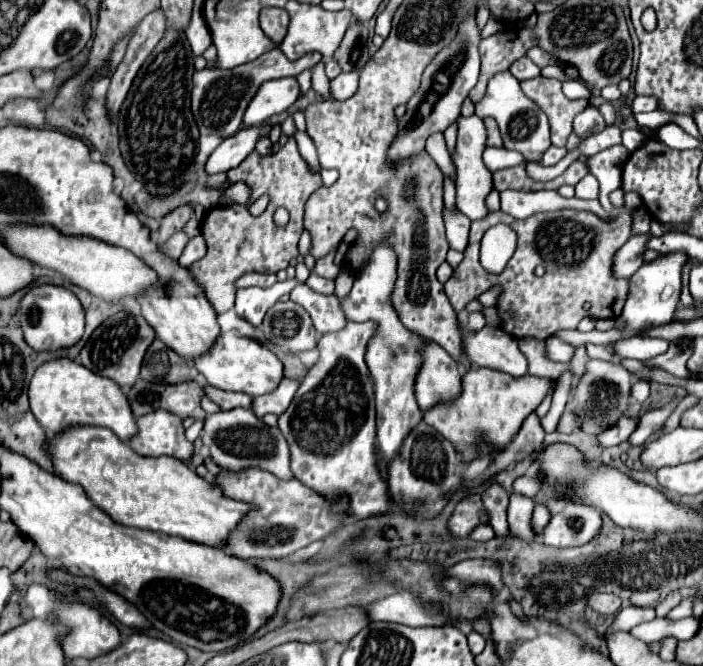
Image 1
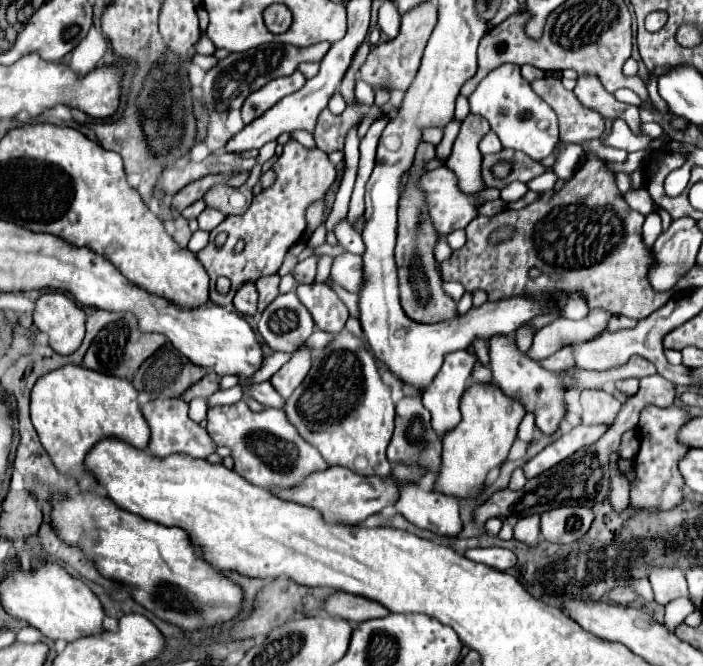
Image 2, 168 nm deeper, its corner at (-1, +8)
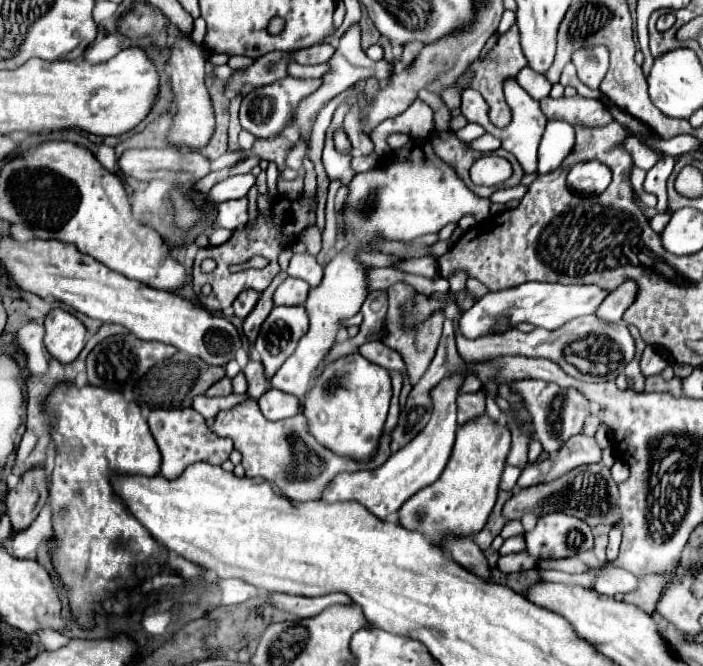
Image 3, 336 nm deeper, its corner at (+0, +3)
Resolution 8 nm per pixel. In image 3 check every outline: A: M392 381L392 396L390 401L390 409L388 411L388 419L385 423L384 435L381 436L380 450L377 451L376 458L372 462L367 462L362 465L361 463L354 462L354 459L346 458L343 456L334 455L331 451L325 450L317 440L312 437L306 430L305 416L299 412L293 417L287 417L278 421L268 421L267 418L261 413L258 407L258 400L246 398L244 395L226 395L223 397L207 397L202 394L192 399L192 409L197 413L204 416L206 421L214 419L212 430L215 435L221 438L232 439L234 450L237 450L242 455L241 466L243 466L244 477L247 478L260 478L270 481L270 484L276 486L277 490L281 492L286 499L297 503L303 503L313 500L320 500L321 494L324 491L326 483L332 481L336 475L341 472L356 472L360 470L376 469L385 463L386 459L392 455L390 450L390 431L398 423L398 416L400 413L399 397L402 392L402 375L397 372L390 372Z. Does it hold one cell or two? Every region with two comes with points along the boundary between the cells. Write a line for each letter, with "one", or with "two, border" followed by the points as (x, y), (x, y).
A: two, border (245, 397), (242, 401), (222, 409), (214, 418)

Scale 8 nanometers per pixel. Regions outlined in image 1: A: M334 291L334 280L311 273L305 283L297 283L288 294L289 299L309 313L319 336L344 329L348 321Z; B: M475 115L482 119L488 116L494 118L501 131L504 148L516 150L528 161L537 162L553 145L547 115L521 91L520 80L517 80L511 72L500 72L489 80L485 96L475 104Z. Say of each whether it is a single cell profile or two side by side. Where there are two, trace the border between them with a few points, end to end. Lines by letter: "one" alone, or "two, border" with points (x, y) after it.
A: two, border (304, 283), (315, 291), (323, 294), (333, 294)
B: one

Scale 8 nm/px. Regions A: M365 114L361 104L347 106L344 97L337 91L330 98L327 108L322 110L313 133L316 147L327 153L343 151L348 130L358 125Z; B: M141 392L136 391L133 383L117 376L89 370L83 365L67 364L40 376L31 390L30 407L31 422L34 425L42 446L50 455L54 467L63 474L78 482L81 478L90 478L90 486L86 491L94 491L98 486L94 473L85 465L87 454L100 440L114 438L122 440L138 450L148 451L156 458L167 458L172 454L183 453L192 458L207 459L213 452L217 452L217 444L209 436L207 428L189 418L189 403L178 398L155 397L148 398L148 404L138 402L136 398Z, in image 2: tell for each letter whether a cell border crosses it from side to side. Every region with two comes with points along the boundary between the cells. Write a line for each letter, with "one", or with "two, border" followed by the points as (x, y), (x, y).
A: two, border (327, 106), (334, 114), (341, 113), (347, 106)
B: two, border (141, 404), (141, 413), (150, 430), (147, 450)

